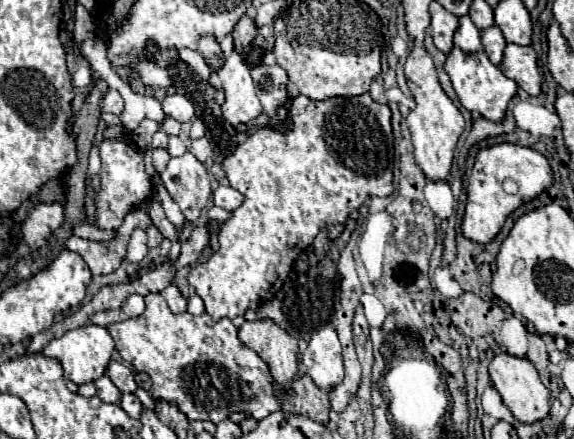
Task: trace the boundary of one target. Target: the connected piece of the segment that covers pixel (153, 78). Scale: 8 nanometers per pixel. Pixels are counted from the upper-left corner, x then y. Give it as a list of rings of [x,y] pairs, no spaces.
[[[148,59],[139,61],[139,63],[134,66],[134,70],[137,71],[145,87],[167,88],[171,85],[171,78],[168,71],[159,67],[157,63],[151,62],[153,61]]]

